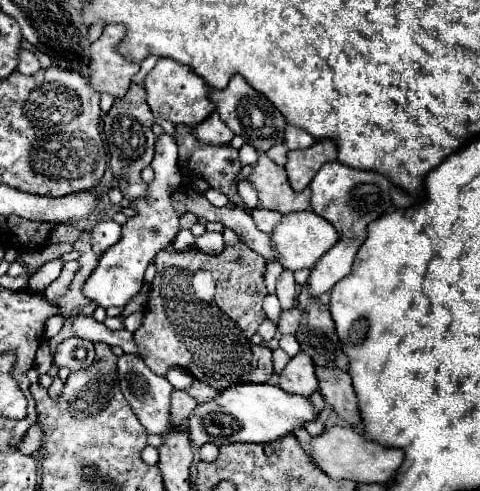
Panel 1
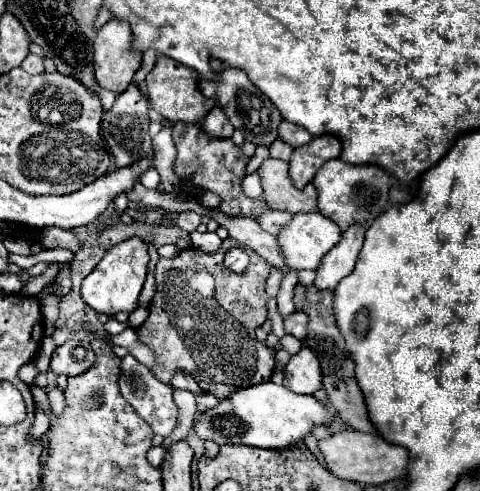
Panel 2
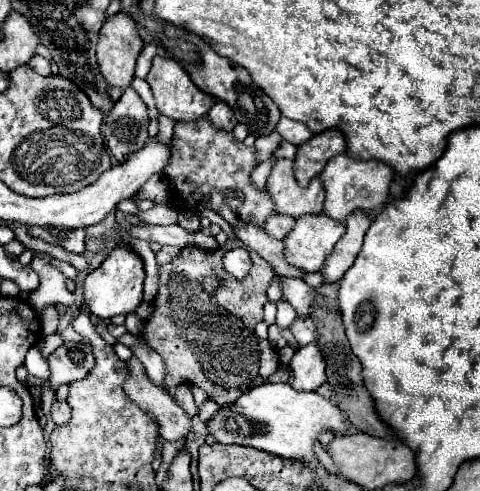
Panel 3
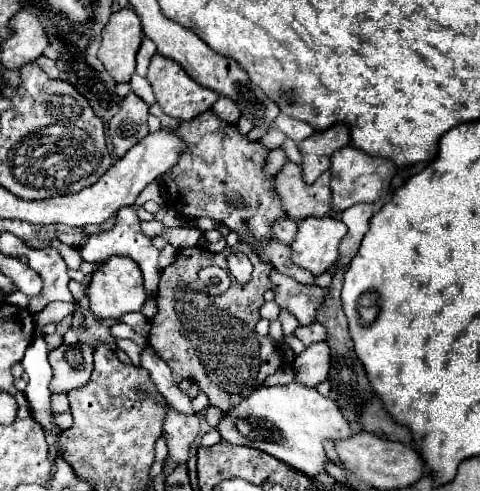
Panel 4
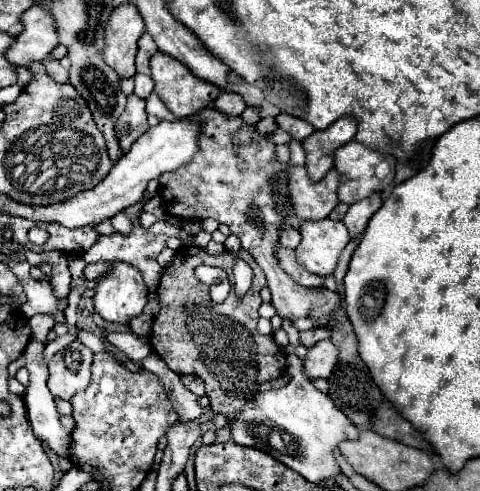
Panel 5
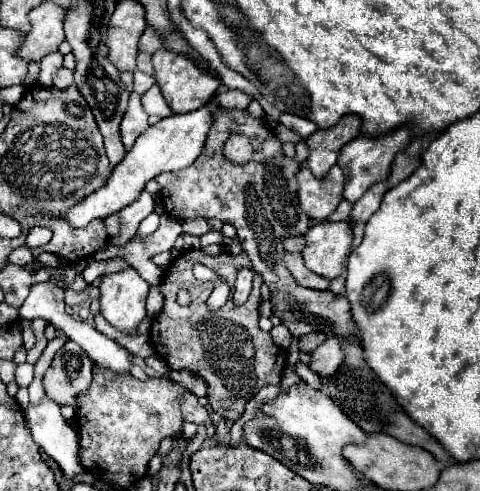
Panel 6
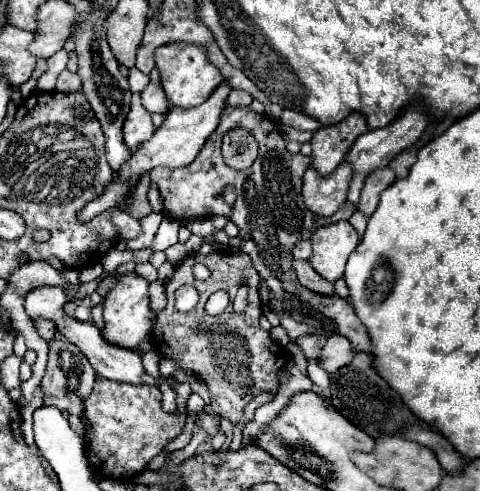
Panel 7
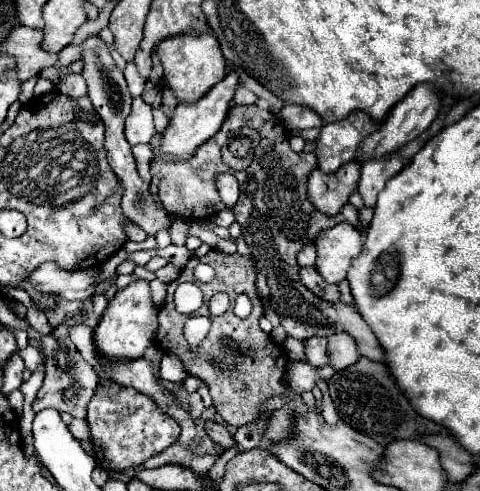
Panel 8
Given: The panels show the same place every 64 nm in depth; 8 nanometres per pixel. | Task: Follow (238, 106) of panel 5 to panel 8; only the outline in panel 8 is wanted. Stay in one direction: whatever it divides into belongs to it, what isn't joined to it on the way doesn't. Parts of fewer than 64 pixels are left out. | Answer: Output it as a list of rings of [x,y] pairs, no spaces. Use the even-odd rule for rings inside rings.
[[[240,86],[234,94],[234,104],[256,104],[258,96],[254,92],[248,92],[248,88]]]

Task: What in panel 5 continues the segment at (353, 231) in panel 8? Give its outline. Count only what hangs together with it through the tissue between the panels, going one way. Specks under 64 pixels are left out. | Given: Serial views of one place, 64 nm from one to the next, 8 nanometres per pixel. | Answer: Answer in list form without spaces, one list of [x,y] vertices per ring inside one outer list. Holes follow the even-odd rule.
[[[330,218],[304,222],[300,234],[302,242],[296,250],[296,258],[300,260],[300,264],[322,278],[334,274],[338,258],[350,242],[350,232],[344,222],[334,222]]]

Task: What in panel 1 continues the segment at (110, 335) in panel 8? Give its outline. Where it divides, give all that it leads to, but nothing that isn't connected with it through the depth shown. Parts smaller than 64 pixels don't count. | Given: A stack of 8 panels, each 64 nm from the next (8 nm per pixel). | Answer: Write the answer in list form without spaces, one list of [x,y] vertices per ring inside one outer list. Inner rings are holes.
[[[160,134],[156,138],[156,156],[150,164],[156,172],[154,182],[148,186],[148,200],[138,200],[132,202],[132,208],[136,214],[128,218],[124,224],[124,236],[120,242],[110,246],[102,256],[96,266],[96,270],[88,276],[84,282],[84,296],[90,302],[96,302],[102,308],[124,308],[142,288],[144,284],[144,272],[146,266],[154,260],[154,256],[162,250],[162,246],[172,244],[174,236],[178,234],[178,212],[174,212],[170,204],[170,194],[172,190],[180,188],[182,184],[182,174],[178,168],[178,148],[176,142],[172,140],[170,134]]]

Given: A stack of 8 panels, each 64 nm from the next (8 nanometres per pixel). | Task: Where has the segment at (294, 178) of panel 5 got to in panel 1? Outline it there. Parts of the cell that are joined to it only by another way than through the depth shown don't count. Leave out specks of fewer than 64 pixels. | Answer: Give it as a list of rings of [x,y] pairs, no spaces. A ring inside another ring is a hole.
[[[260,154],[248,180],[258,188],[258,200],[260,200],[258,206],[260,208],[278,210],[282,214],[312,210],[312,206],[310,206],[312,190],[306,188],[302,192],[294,192],[292,186],[288,184],[286,168],[272,162],[266,154]]]

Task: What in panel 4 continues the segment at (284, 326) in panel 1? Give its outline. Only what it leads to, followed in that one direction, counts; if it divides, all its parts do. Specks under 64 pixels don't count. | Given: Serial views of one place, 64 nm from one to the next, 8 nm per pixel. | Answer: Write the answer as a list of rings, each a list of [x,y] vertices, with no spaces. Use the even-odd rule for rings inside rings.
[[[310,324],[310,326],[304,326],[304,328],[296,328],[296,338],[304,344],[304,346],[310,346],[314,342],[322,342],[328,338],[328,332],[322,324]]]

